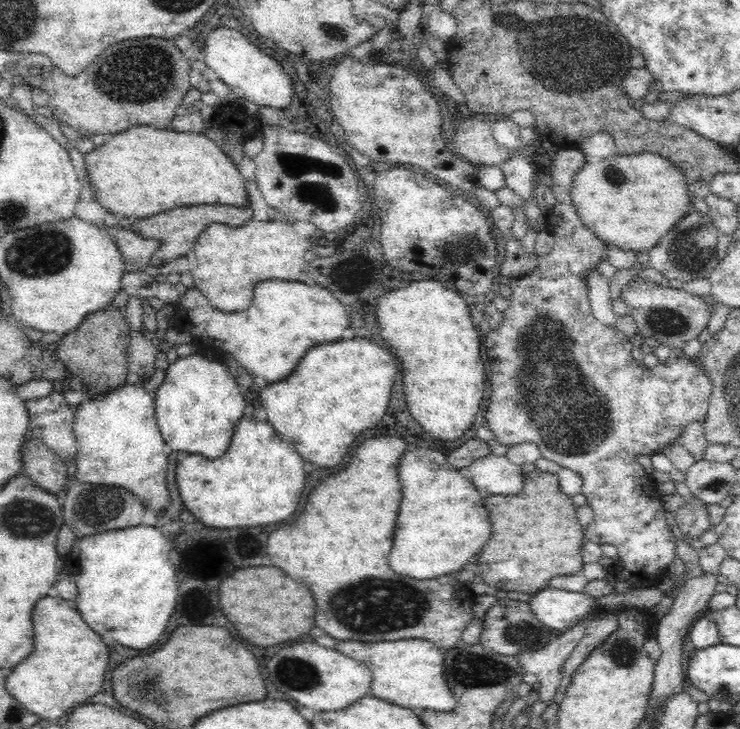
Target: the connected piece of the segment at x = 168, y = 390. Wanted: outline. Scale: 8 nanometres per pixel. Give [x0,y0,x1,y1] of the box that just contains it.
[153,353,246,460]

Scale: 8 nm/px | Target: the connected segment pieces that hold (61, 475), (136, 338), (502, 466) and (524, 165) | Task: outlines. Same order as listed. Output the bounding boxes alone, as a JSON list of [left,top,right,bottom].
[[22,436,68,494],[126,331,157,383],[467,455,526,496],[498,151,534,204]]

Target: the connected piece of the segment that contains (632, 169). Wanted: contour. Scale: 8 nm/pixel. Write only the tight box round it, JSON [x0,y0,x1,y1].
[572,153,693,253]

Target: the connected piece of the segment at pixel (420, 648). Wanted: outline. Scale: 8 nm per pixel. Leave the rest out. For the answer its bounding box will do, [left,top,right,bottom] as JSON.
[334,640,458,712]

